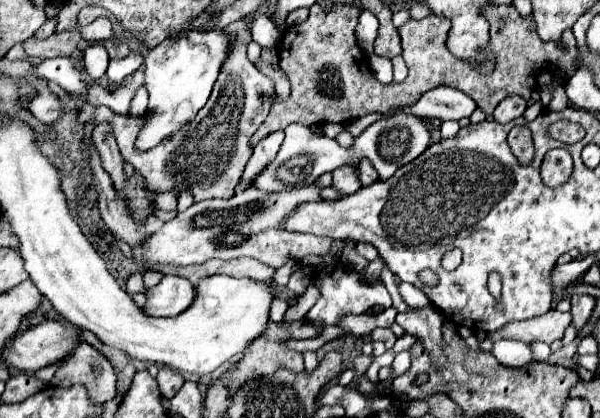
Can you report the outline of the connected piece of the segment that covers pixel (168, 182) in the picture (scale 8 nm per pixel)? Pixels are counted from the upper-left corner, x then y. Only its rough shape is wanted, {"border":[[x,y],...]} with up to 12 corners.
{"border":[[249,17],[207,105],[145,153],[143,117],[81,103],[113,125],[151,191],[231,197],[275,85],[247,59]]}

